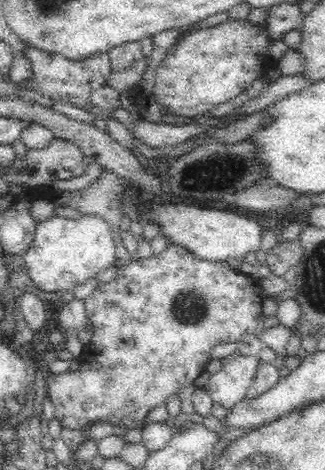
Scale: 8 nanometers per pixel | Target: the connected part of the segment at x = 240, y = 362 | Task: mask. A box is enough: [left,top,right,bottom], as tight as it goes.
[202,353,261,410]

